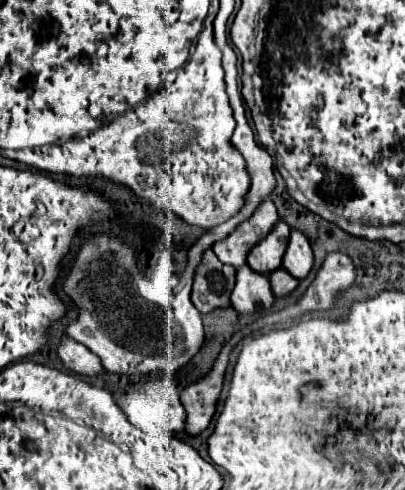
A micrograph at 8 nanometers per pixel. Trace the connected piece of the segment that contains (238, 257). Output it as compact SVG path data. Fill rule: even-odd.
M267 200L229 238L217 242L213 246L213 252L223 264L231 264L235 268L243 266L247 264L247 254L251 252L251 246L255 246L255 242L261 242L271 232L271 226L275 226L275 222L279 222L277 208L273 202Z

